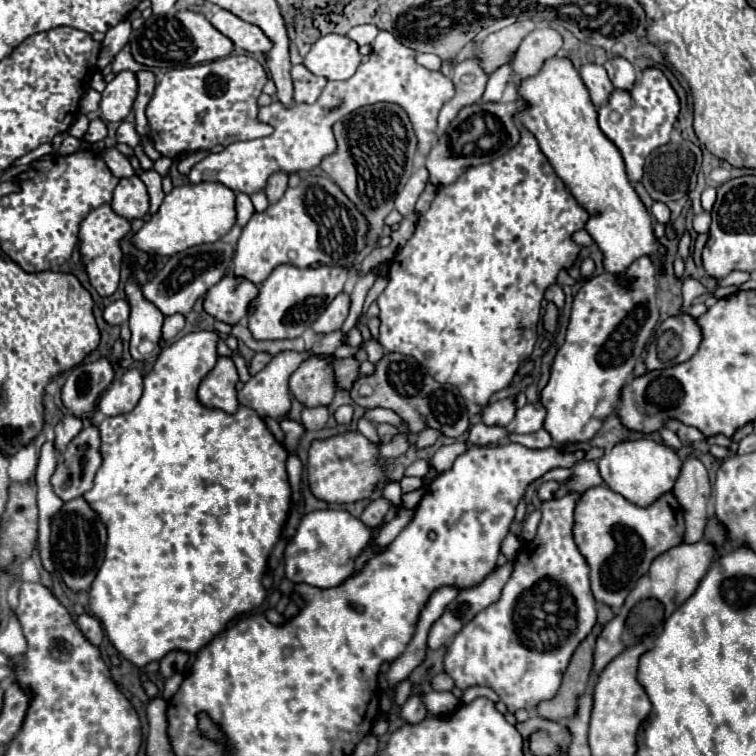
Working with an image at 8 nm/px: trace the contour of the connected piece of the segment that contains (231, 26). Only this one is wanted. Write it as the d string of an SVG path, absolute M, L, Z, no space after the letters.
M216 9L210 17L210 23L232 43L248 53L268 53L272 49L272 41L262 33L260 27L242 21L226 9Z

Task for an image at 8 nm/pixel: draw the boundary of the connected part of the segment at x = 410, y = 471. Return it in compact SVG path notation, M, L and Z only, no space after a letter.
M418 459L418 461L414 461L406 471L404 471L404 475L414 475L414 477L424 477L428 473L428 461L424 461L424 459Z

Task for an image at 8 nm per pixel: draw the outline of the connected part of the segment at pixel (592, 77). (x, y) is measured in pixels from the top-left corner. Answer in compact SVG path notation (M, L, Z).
M588 63L580 69L580 77L582 77L584 85L588 87L588 93L590 93L590 99L594 103L594 107L596 109L604 107L608 103L608 97L614 91L614 85L610 83L606 69L600 67L600 65Z

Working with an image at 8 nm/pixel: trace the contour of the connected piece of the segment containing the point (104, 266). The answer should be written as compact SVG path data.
M106 203L94 211L90 211L90 215L80 223L80 253L82 253L82 261L86 265L90 283L96 287L96 291L102 297L110 297L120 281L120 261L122 261L122 253L120 253L120 239L126 237L130 233L130 223L116 215L112 211L112 207Z

